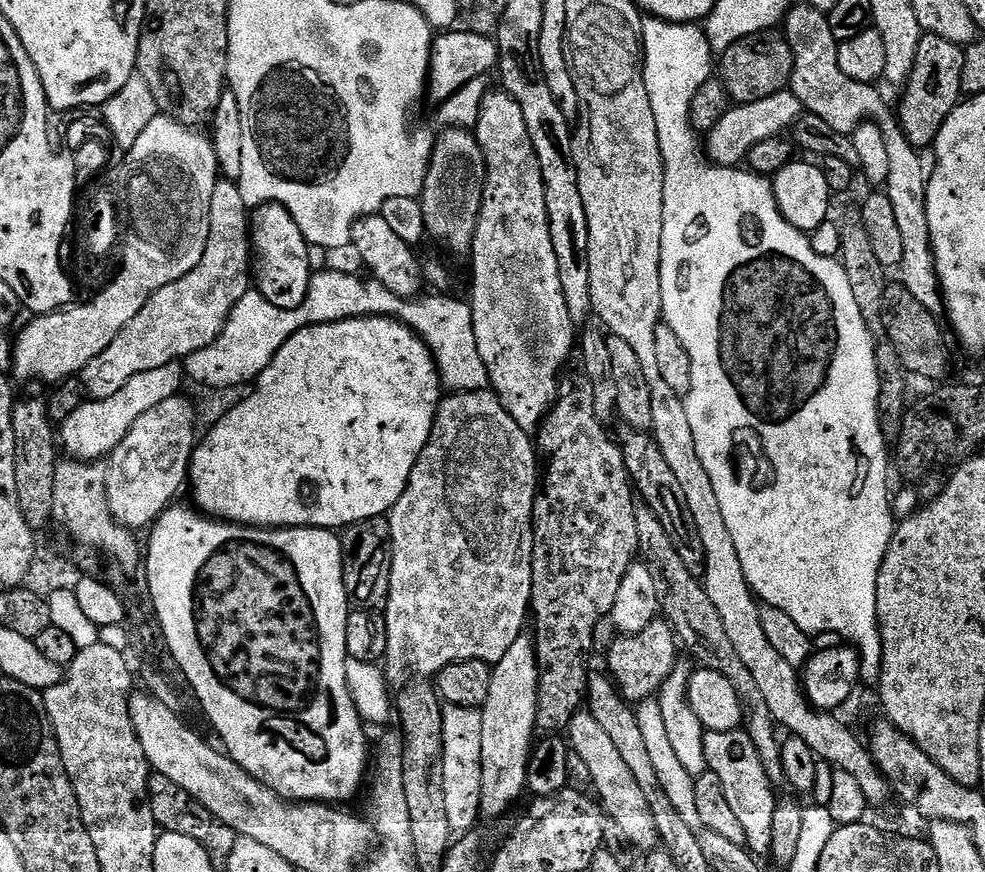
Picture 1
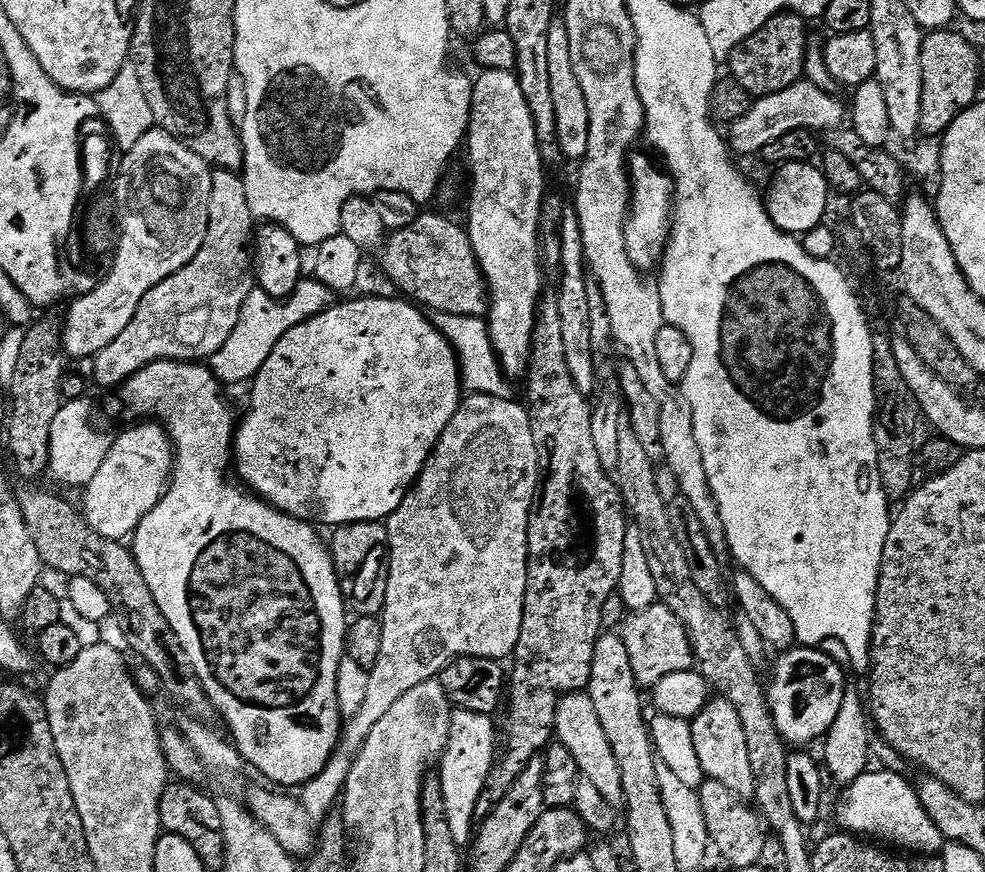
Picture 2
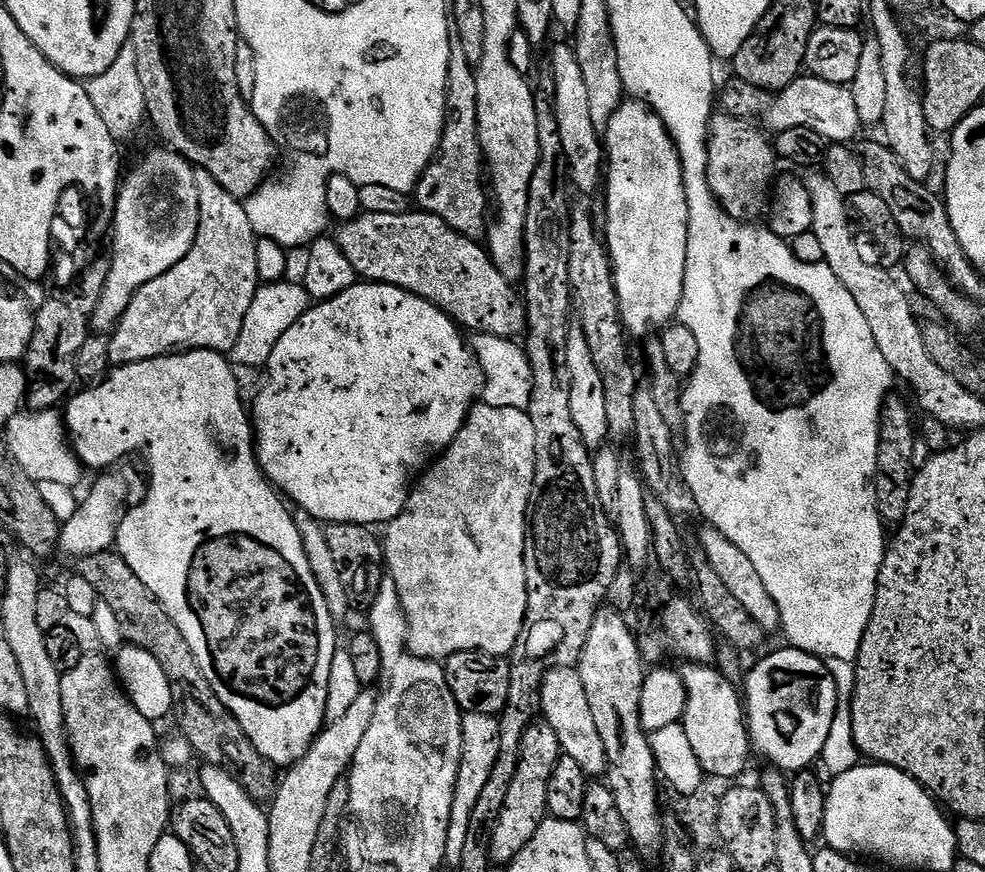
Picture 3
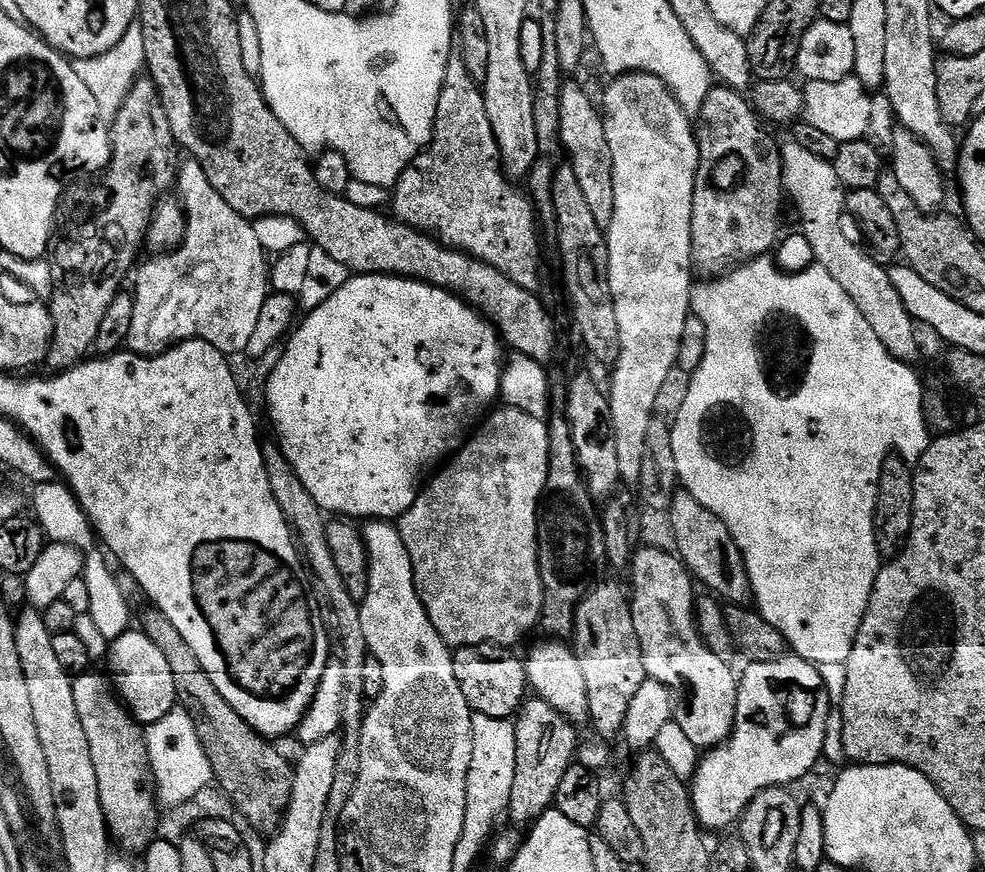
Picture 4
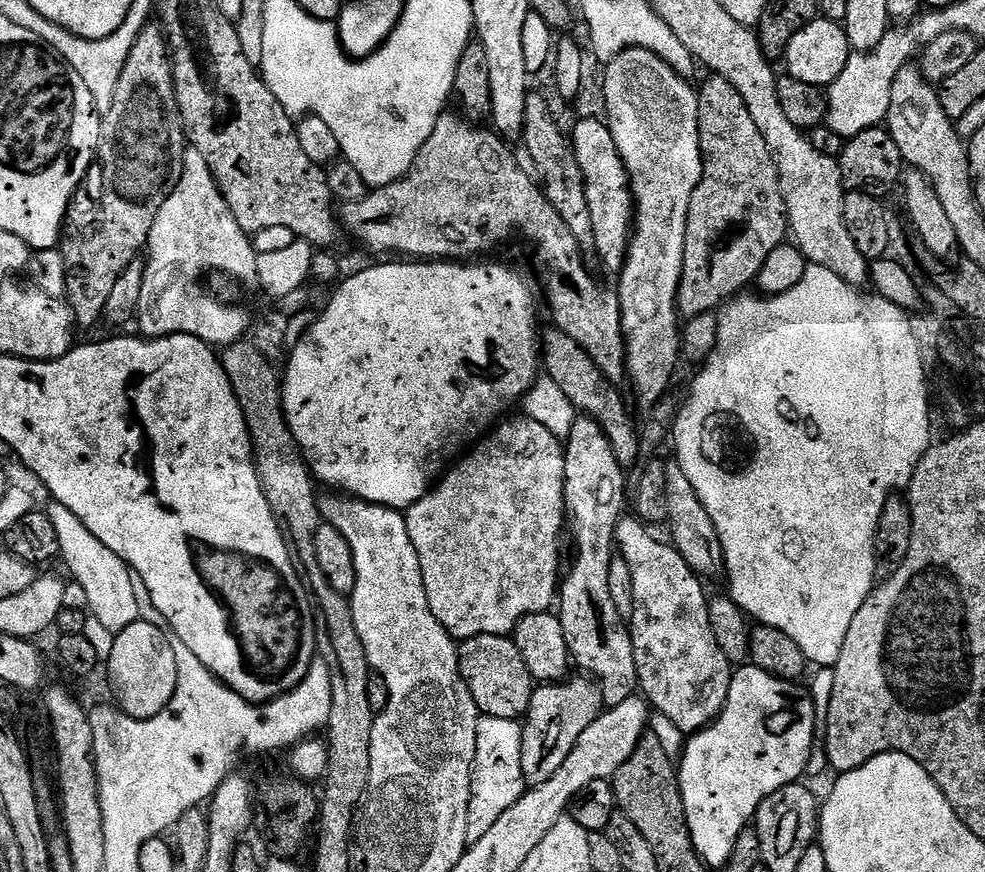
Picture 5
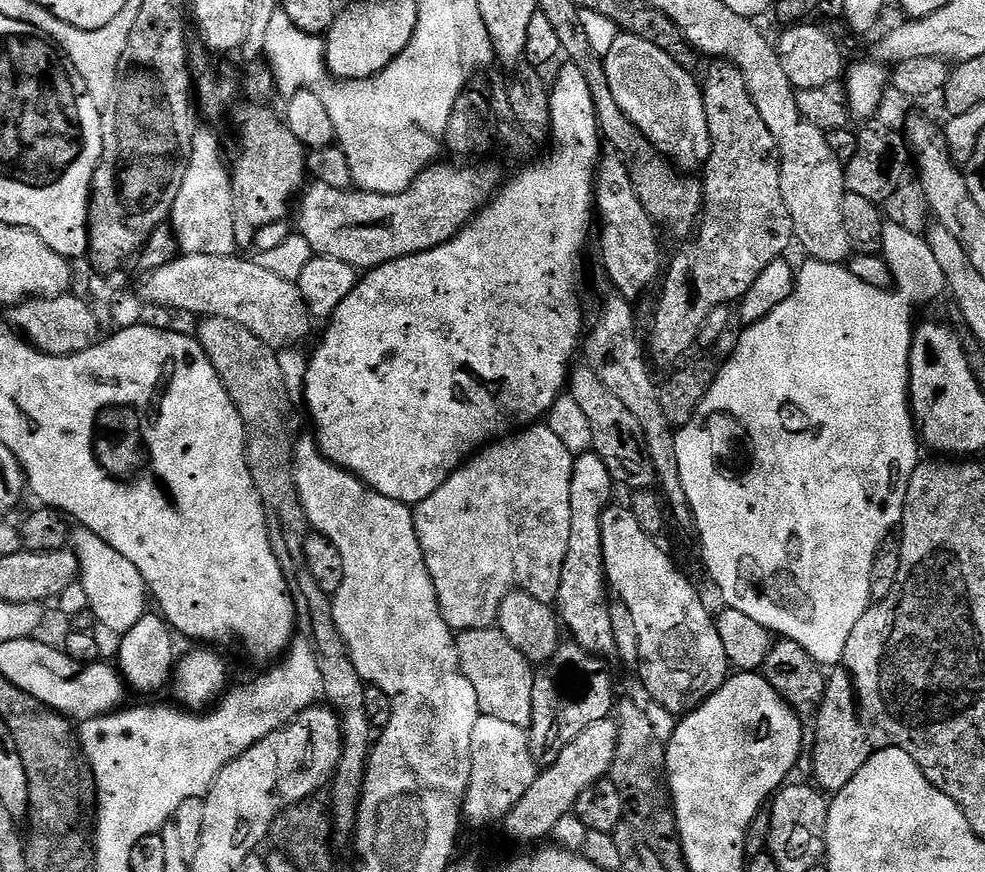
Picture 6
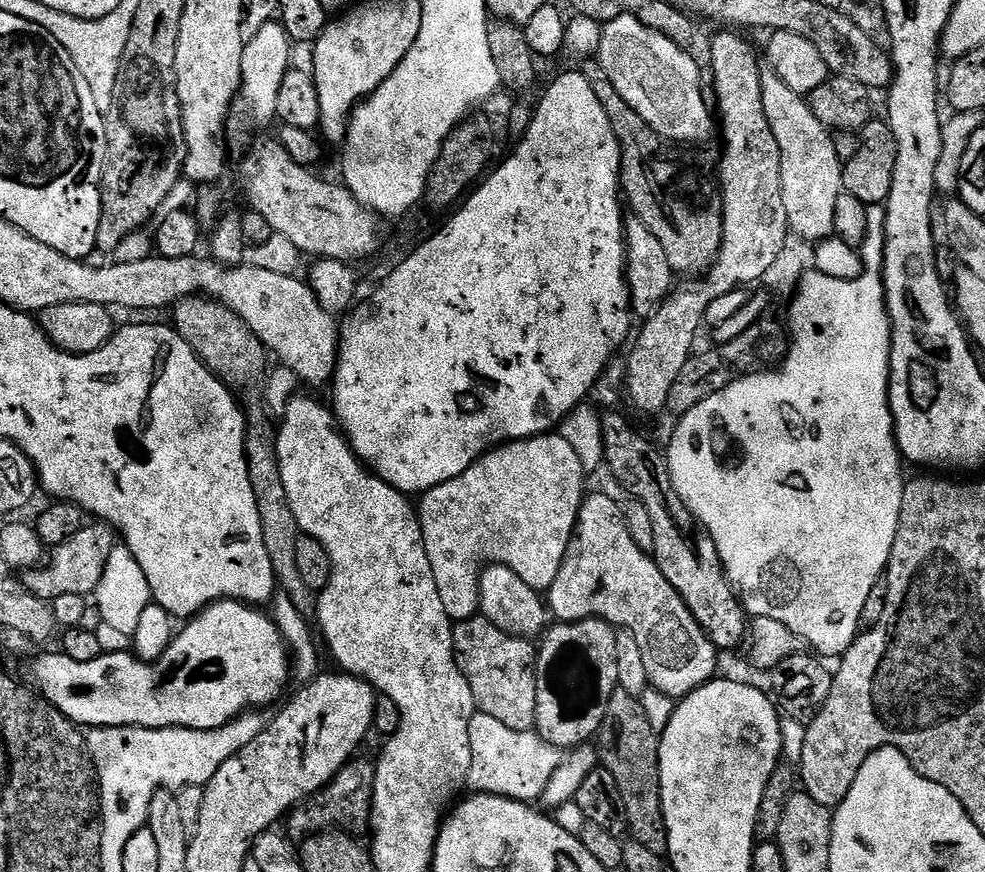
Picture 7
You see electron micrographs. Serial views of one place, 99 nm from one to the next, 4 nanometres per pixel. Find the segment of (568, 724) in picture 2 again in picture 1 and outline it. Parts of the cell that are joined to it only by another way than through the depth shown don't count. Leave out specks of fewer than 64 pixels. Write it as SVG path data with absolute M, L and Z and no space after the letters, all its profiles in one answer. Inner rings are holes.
M581 710L568 725L566 739L571 751L576 752L590 770L594 796L603 815L618 822L618 826L626 833L626 838L630 838L630 842L641 853L653 851L661 843L654 824L654 814L650 814L650 805L642 795L642 789L639 788L632 771L626 767L622 754L614 747L614 741L606 735L606 730L602 730L602 726L594 722L591 712Z

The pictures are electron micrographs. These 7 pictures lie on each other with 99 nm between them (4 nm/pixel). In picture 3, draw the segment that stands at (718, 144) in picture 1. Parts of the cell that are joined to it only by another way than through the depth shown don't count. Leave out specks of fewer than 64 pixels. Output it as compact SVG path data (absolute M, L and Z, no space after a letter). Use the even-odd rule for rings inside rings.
M802 74L793 84L783 88L769 103L768 111L764 113L762 120L763 123L768 123L769 133L805 128L814 130L814 134L822 134L824 140L834 144L848 144L852 139L855 141L856 131L861 131L862 128L858 110L854 107L851 87L822 82L822 78L811 74Z

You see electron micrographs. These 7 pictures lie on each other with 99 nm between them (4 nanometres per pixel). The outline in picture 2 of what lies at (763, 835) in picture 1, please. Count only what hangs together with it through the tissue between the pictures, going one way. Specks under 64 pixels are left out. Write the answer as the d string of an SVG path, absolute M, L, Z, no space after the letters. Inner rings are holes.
M723 698L709 699L705 708L690 721L692 725L692 737L694 738L694 751L698 753L698 762L702 762L702 770L707 779L714 782L722 782L734 794L751 801L756 795L756 783L754 782L754 770L750 770L750 753L746 751L746 734L742 731L742 718L734 711L734 706Z

